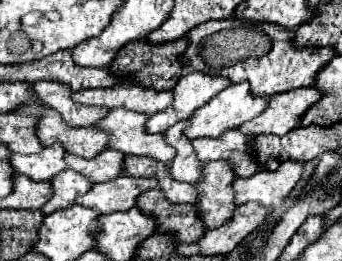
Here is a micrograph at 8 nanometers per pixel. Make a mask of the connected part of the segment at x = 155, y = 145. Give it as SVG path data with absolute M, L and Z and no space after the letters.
M115 108L95 126L111 134L111 142L109 142L111 148L123 154L151 156L169 166L169 162L173 162L175 158L175 150L165 142L163 134L149 134L145 130L147 118L149 116L141 112Z

